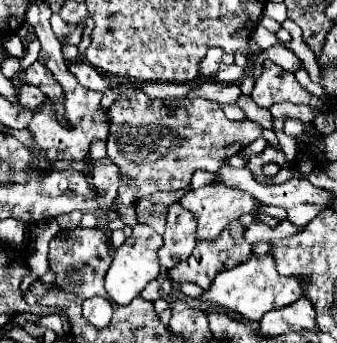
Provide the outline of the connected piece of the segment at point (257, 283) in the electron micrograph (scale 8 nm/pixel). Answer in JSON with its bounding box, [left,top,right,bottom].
[201,255,303,321]

